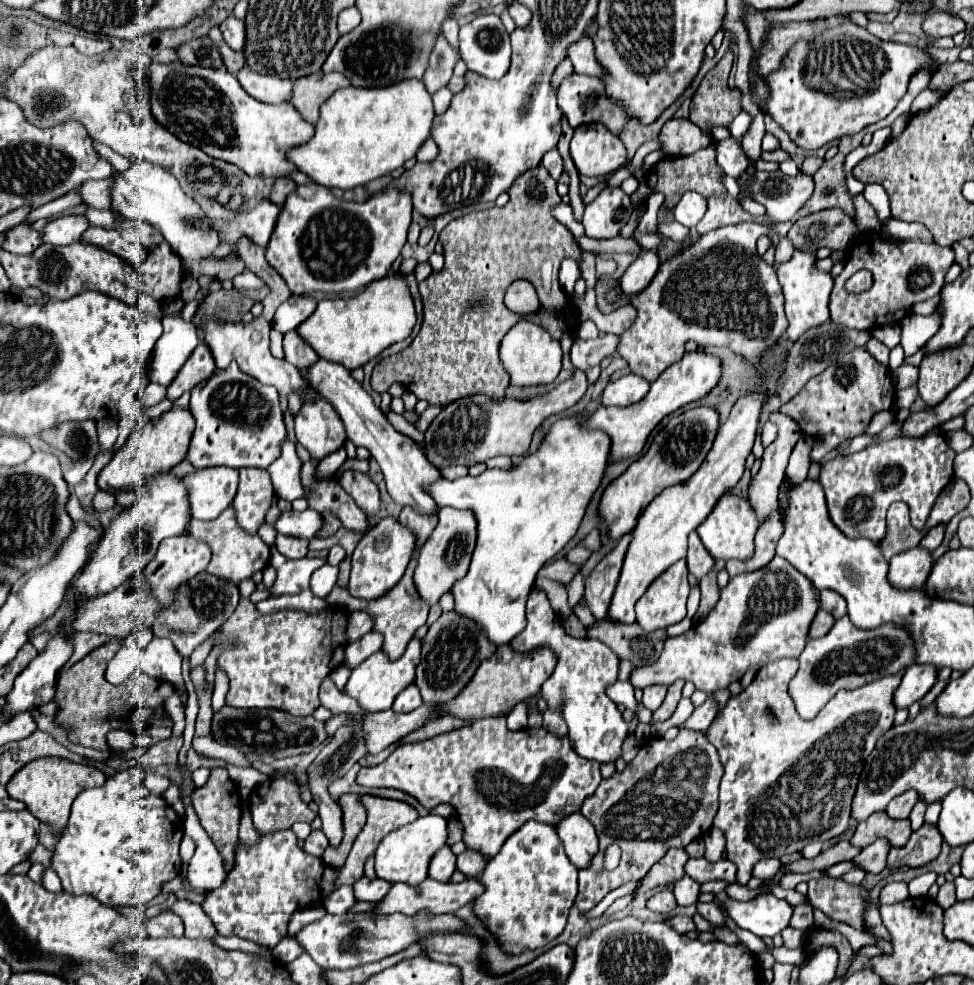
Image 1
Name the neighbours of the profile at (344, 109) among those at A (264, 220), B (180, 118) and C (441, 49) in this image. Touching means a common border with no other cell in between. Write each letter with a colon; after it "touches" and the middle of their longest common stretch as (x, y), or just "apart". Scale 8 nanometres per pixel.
A: apart
B: touches (299, 145)
C: touches (426, 87)

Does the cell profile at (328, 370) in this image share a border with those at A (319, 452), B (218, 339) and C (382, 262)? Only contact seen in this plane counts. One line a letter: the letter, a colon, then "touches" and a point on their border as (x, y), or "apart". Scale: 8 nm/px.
A: touches (336, 413)
B: touches (310, 384)
C: apart

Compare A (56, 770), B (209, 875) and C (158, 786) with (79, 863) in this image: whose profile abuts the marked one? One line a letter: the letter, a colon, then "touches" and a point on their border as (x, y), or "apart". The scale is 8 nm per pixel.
A: touches (76, 797)
B: touches (182, 825)
C: touches (148, 789)

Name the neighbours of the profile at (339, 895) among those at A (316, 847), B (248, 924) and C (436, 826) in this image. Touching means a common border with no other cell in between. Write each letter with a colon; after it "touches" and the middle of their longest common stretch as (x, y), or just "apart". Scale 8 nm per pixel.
A: apart
B: touches (336, 889)
C: apart

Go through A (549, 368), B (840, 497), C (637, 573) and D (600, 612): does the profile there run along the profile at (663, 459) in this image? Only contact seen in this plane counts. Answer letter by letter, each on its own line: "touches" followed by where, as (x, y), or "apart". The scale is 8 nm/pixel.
A: apart
B: apart
C: touches (677, 483)
D: touches (621, 537)

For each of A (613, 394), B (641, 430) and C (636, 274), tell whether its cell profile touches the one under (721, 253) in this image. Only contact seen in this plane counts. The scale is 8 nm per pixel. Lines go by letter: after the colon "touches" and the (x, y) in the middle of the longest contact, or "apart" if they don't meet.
A: touches (639, 375)
B: touches (668, 367)
C: touches (648, 284)

